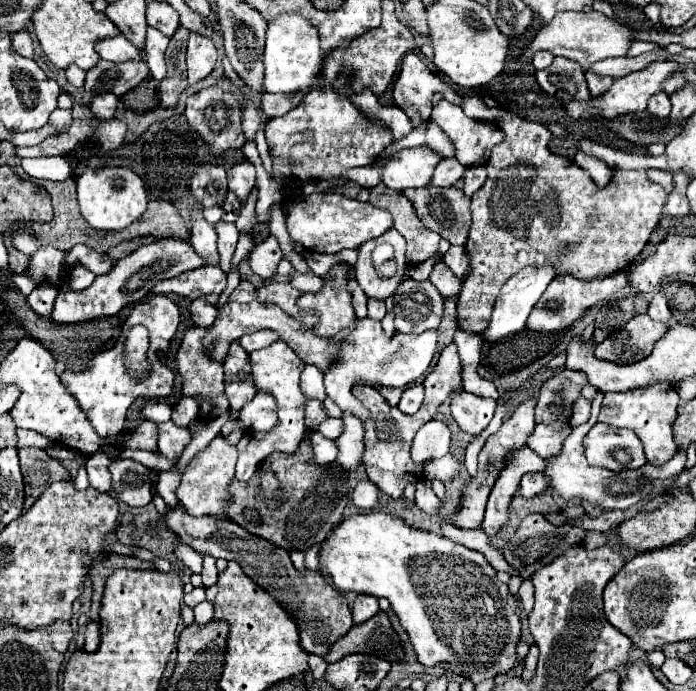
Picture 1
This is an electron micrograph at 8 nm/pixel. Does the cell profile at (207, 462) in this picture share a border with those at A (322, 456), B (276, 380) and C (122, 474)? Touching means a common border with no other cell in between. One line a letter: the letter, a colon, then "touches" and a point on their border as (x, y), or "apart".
A: apart
B: touches (236, 461)
C: apart

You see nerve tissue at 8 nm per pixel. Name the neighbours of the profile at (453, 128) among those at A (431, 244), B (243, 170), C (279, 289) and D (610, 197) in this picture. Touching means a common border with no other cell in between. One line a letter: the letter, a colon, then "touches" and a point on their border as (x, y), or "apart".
A: apart
B: apart
C: apart
D: touches (498, 143)

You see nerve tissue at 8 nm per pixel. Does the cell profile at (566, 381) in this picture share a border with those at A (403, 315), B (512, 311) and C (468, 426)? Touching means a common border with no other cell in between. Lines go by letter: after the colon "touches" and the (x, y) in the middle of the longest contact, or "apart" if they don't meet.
A: apart
B: apart
C: apart

